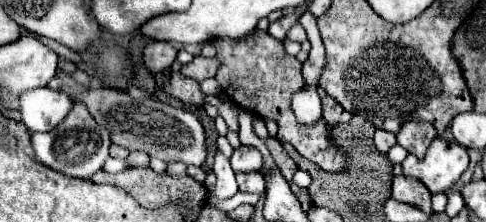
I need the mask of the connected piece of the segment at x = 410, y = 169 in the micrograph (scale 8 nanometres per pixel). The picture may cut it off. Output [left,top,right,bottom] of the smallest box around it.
[402,137,468,193]

